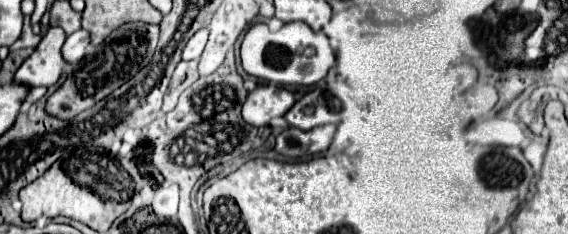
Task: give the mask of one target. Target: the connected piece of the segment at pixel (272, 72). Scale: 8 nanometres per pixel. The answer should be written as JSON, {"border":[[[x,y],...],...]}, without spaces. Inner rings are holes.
{"border":[[[304,22],[284,24],[280,30],[270,32],[268,24],[254,24],[242,40],[242,66],[248,74],[257,79],[257,86],[262,83],[300,84],[310,86],[322,80],[330,66],[334,64],[334,52],[324,34],[316,34]]]}

